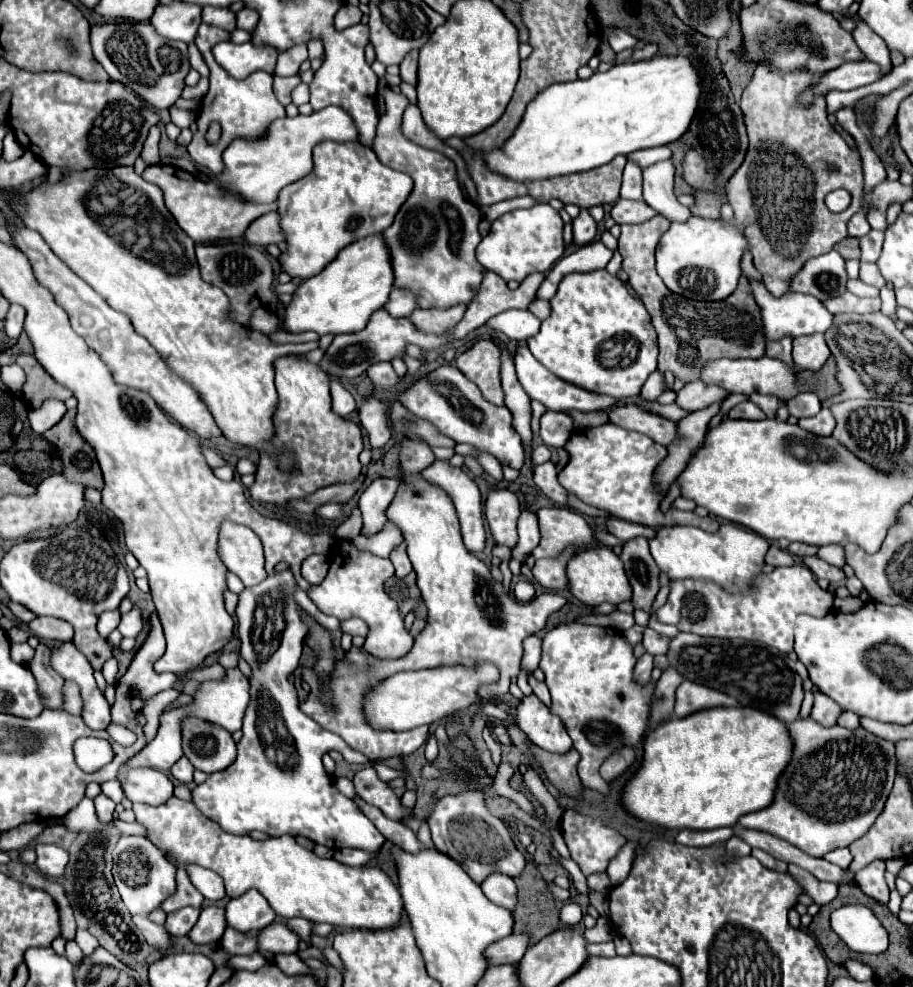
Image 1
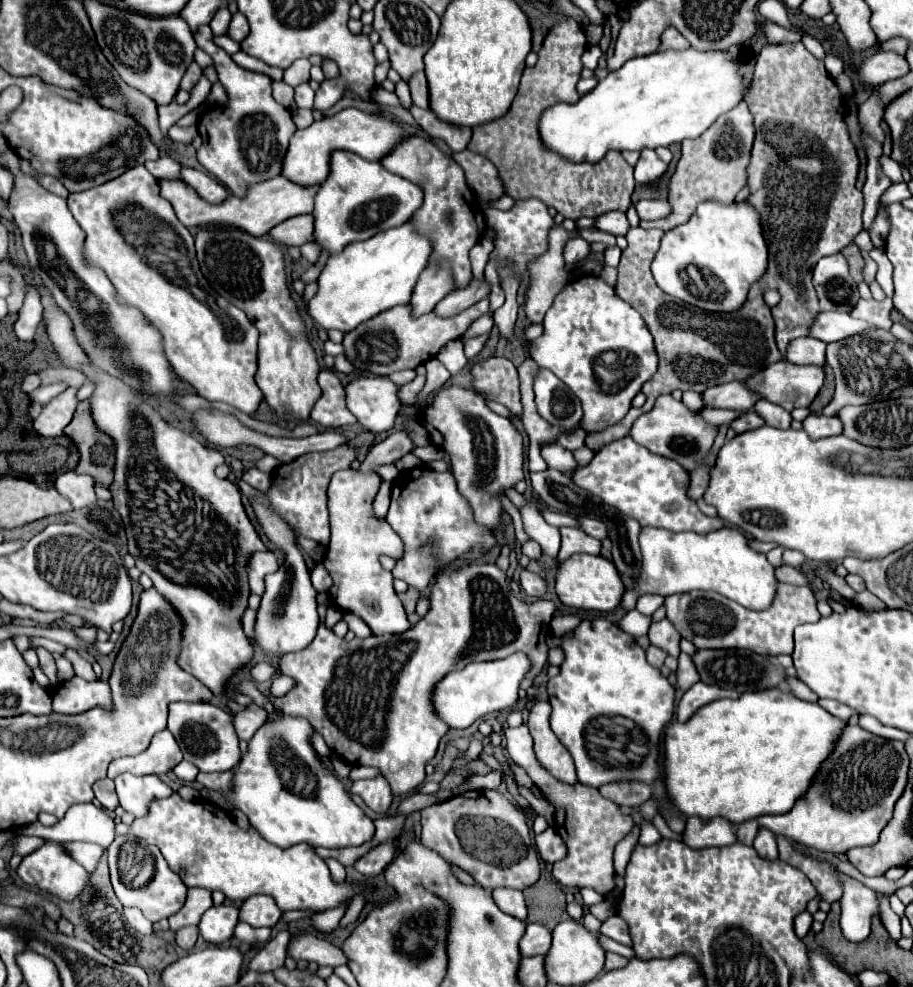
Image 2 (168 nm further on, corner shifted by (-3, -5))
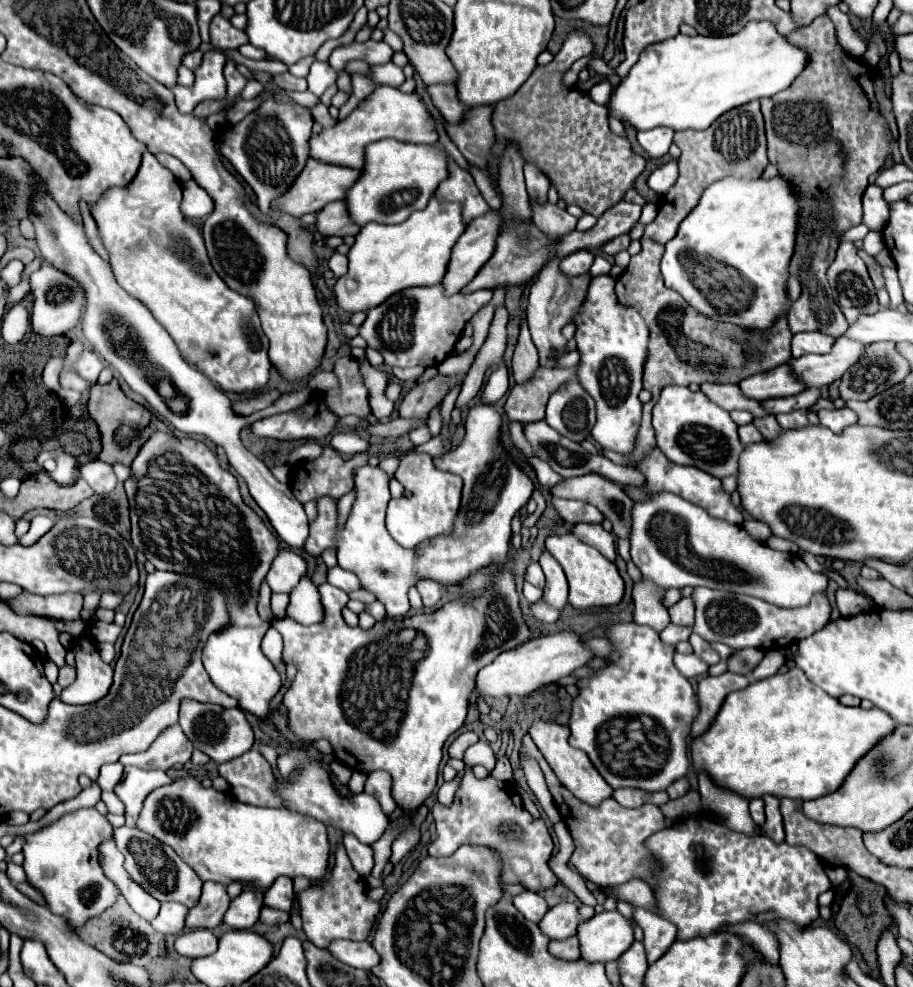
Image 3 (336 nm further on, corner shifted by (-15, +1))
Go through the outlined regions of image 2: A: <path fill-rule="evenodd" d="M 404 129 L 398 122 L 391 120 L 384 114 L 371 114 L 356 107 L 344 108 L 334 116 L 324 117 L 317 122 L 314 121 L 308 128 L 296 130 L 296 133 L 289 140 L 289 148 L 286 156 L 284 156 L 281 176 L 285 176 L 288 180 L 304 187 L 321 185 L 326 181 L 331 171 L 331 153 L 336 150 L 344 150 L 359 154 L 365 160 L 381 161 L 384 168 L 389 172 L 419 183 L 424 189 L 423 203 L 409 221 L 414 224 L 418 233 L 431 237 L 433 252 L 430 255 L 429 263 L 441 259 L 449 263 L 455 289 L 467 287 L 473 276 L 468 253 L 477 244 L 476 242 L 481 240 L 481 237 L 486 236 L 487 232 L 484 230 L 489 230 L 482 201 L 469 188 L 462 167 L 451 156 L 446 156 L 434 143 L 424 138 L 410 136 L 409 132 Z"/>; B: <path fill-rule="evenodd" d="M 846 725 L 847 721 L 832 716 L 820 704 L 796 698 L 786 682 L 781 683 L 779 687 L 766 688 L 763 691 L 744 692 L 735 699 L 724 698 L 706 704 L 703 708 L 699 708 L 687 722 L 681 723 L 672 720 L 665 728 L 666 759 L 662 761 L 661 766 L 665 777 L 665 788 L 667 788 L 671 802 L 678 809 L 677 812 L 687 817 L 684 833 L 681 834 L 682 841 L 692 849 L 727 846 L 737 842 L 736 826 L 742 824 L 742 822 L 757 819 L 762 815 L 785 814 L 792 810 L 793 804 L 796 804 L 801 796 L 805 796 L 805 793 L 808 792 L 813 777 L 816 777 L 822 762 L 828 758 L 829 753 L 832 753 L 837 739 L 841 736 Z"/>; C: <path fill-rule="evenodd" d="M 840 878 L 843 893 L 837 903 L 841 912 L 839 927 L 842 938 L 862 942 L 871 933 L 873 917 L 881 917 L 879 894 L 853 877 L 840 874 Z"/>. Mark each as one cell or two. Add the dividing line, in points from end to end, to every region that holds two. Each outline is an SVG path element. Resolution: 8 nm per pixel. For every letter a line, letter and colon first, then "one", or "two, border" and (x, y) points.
A: two, border (411, 136), (404, 139), (381, 161)
B: two, border (687, 817), (697, 815), (702, 819), (709, 819), (714, 816), (722, 816), (735, 826)
C: one

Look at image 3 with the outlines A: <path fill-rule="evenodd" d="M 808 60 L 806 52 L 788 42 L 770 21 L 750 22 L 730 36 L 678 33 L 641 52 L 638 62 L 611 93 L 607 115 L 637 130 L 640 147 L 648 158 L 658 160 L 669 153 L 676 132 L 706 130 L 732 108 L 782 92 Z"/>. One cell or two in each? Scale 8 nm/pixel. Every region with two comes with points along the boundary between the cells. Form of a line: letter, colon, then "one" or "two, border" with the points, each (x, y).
A: two, border (638, 132), (652, 129), (656, 126), (668, 127), (675, 132)

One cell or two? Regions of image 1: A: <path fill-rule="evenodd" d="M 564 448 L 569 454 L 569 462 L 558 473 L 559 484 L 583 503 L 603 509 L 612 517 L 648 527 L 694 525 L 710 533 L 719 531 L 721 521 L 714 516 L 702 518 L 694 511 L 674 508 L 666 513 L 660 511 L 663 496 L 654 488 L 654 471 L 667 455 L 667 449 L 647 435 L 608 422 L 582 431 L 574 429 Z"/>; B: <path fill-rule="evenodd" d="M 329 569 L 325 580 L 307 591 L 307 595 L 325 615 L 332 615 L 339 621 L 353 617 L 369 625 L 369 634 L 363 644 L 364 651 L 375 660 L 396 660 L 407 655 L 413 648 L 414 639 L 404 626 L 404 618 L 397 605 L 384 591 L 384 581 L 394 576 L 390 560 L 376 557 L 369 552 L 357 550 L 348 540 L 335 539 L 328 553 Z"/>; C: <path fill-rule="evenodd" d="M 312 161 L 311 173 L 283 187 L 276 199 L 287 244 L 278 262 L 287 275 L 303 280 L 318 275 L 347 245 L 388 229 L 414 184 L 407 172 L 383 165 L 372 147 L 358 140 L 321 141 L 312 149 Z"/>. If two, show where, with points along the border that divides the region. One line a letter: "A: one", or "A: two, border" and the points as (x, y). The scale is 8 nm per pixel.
A: one
B: one
C: one

